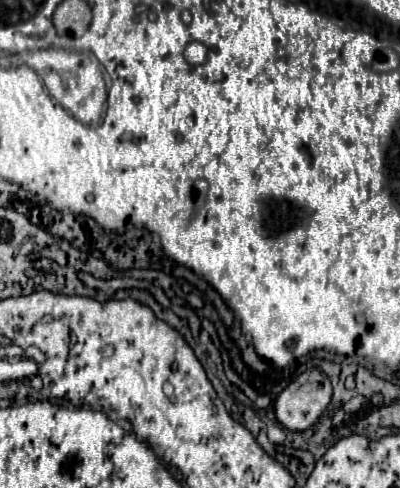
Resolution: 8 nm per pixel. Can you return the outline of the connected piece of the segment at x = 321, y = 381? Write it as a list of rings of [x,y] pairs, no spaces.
[[[308,369],[294,379],[276,399],[276,419],[290,431],[310,429],[326,411],[332,399],[332,385],[320,369]]]

